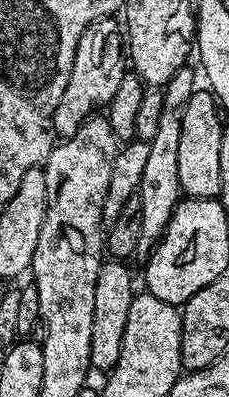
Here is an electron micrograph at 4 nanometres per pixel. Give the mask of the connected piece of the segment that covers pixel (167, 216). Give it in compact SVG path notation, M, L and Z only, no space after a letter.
M182 73L171 77L171 81L165 84L163 90L165 93L163 117L159 117L159 129L155 137L148 140L151 153L147 157L147 165L143 168L143 181L139 192L143 209L143 229L137 249L141 253L152 252L157 246L183 195L179 185L179 133L183 131L183 109L189 98L193 96L195 85L188 75Z

